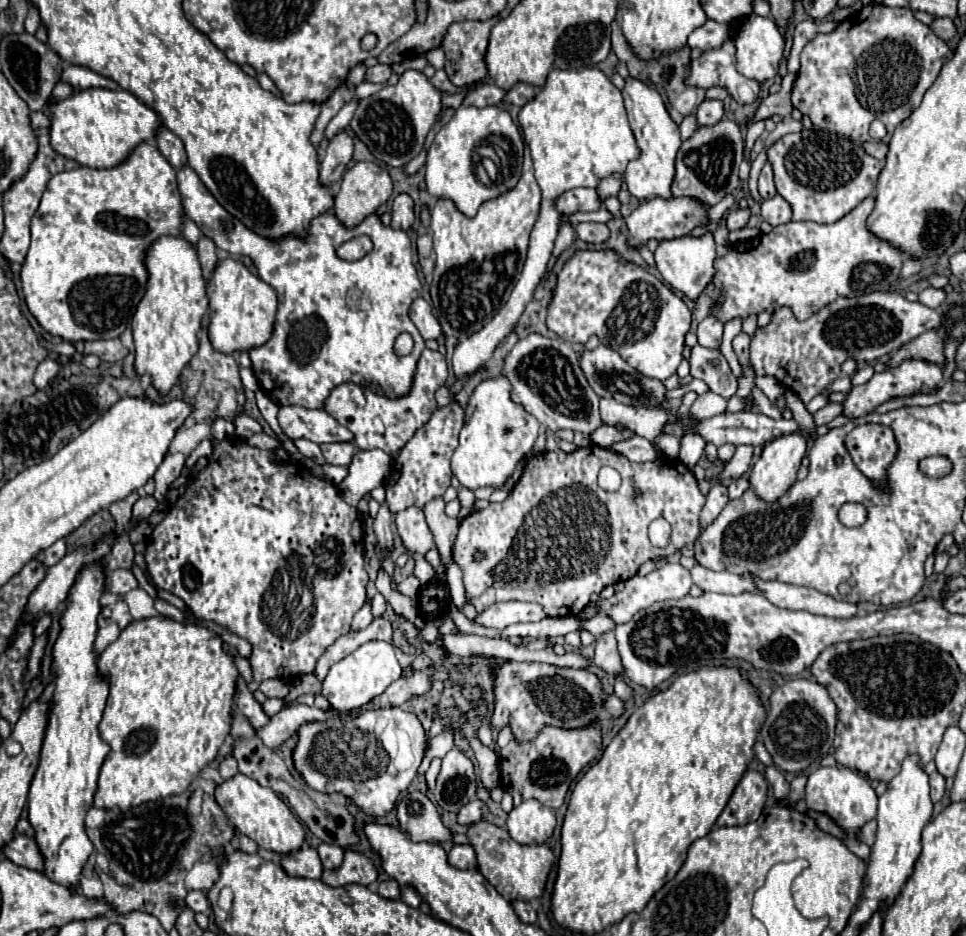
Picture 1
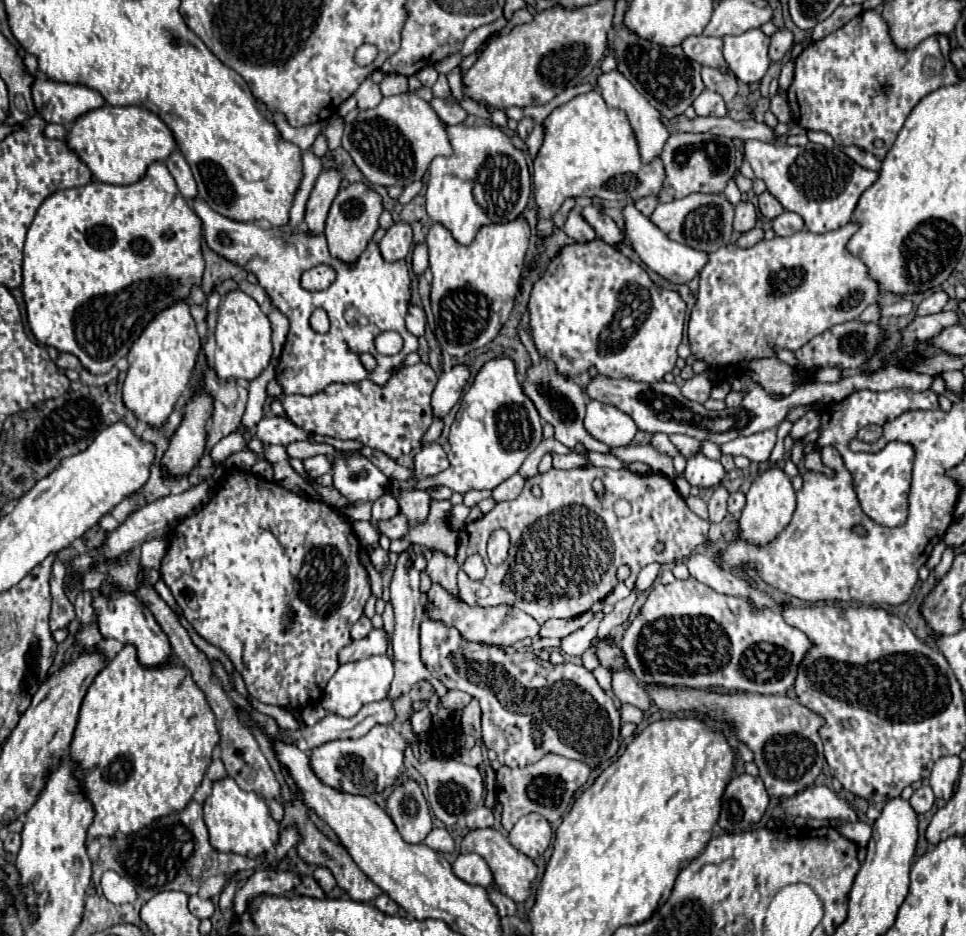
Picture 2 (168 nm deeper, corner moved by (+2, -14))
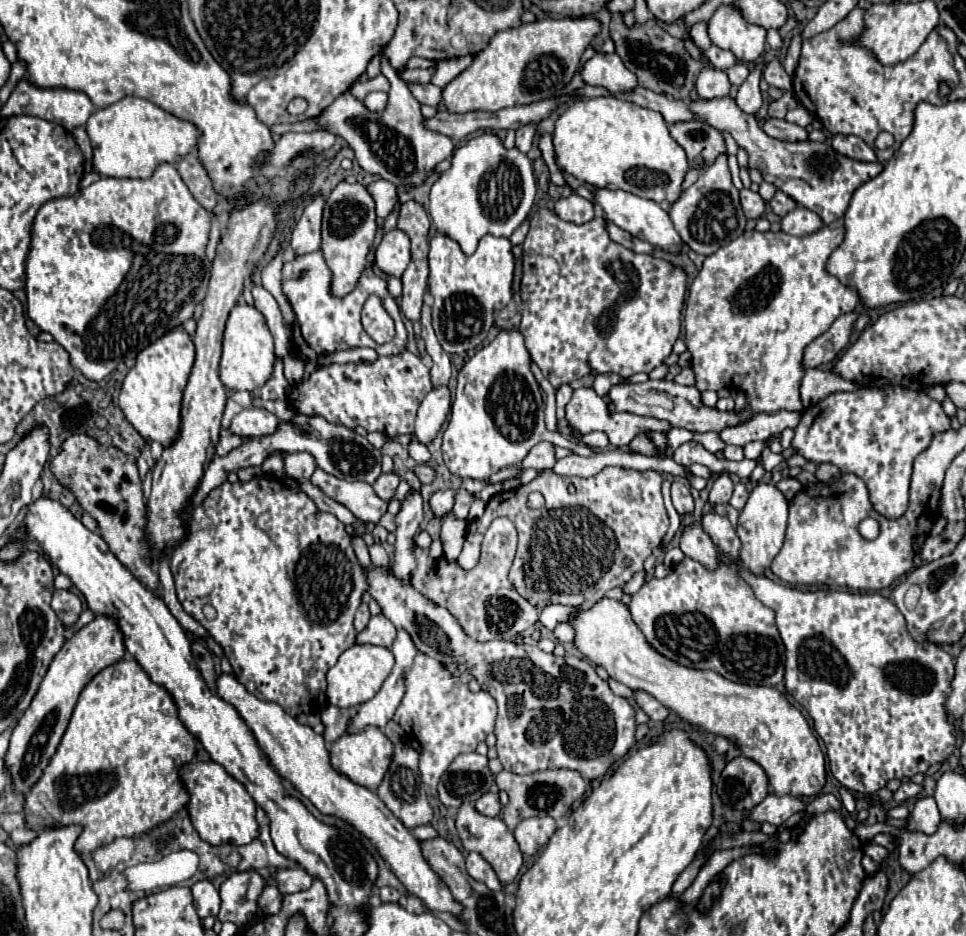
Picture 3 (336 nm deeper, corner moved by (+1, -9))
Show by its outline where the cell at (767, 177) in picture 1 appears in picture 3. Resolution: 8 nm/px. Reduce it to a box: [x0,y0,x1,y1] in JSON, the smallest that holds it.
[771,190,797,218]

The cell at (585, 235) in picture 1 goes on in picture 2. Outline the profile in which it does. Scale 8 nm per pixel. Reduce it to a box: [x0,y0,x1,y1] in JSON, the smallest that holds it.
[564,209,596,243]

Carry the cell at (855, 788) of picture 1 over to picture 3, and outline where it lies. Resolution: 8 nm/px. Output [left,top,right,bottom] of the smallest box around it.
[749,794,805,824]

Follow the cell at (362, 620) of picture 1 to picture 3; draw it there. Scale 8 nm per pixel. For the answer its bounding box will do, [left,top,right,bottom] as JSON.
[355,604,371,632]

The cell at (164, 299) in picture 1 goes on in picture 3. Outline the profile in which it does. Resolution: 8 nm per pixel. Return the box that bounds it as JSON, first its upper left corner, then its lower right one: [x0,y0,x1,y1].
[119,328,195,448]

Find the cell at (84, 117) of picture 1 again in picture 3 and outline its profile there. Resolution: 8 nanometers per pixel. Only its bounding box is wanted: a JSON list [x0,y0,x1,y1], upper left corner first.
[87,96,201,178]

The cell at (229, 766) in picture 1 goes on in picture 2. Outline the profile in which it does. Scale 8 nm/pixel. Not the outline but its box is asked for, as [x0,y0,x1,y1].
[206,757,226,781]

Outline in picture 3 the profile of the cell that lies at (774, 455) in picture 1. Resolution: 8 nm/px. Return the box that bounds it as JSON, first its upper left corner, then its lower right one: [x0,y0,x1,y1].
[737,484,789,576]

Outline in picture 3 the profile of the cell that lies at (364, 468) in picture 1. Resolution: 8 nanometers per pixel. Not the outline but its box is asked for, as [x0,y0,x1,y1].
[193,414,381,506]

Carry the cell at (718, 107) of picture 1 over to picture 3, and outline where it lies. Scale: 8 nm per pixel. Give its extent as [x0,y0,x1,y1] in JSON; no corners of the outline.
[695,66,731,100]

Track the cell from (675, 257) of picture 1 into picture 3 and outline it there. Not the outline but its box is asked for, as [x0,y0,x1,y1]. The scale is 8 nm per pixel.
[593,188,681,252]

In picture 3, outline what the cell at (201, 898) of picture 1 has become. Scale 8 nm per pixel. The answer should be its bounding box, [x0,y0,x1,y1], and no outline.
[191,880,221,918]

